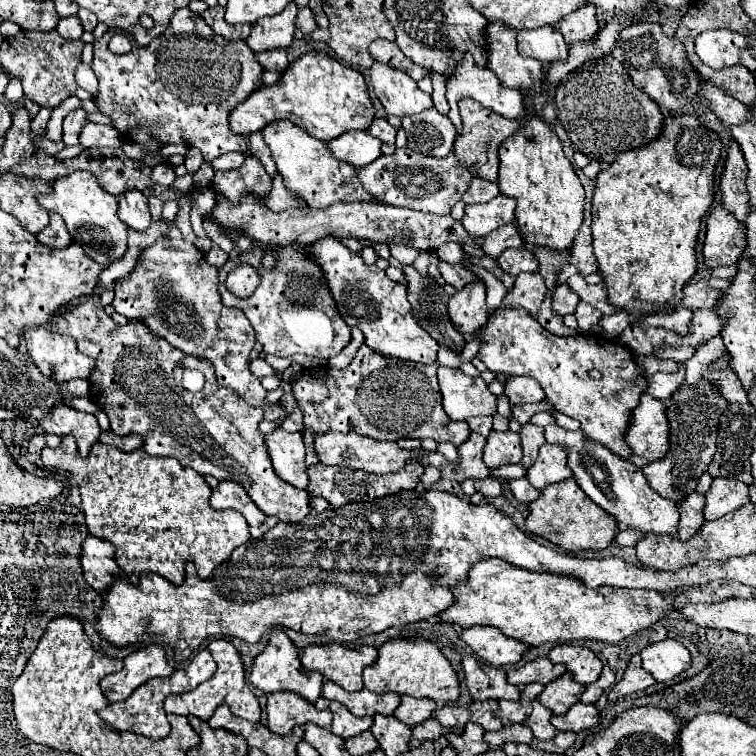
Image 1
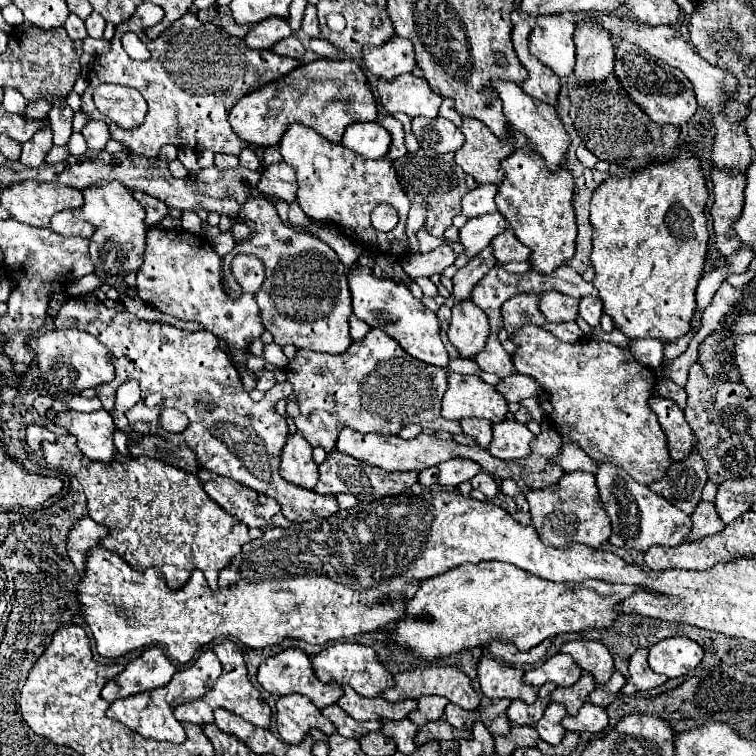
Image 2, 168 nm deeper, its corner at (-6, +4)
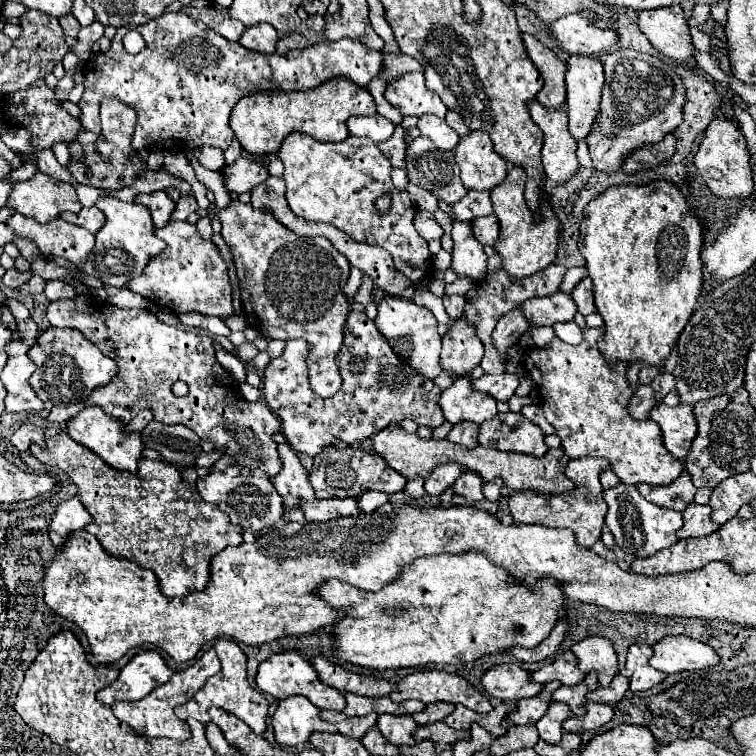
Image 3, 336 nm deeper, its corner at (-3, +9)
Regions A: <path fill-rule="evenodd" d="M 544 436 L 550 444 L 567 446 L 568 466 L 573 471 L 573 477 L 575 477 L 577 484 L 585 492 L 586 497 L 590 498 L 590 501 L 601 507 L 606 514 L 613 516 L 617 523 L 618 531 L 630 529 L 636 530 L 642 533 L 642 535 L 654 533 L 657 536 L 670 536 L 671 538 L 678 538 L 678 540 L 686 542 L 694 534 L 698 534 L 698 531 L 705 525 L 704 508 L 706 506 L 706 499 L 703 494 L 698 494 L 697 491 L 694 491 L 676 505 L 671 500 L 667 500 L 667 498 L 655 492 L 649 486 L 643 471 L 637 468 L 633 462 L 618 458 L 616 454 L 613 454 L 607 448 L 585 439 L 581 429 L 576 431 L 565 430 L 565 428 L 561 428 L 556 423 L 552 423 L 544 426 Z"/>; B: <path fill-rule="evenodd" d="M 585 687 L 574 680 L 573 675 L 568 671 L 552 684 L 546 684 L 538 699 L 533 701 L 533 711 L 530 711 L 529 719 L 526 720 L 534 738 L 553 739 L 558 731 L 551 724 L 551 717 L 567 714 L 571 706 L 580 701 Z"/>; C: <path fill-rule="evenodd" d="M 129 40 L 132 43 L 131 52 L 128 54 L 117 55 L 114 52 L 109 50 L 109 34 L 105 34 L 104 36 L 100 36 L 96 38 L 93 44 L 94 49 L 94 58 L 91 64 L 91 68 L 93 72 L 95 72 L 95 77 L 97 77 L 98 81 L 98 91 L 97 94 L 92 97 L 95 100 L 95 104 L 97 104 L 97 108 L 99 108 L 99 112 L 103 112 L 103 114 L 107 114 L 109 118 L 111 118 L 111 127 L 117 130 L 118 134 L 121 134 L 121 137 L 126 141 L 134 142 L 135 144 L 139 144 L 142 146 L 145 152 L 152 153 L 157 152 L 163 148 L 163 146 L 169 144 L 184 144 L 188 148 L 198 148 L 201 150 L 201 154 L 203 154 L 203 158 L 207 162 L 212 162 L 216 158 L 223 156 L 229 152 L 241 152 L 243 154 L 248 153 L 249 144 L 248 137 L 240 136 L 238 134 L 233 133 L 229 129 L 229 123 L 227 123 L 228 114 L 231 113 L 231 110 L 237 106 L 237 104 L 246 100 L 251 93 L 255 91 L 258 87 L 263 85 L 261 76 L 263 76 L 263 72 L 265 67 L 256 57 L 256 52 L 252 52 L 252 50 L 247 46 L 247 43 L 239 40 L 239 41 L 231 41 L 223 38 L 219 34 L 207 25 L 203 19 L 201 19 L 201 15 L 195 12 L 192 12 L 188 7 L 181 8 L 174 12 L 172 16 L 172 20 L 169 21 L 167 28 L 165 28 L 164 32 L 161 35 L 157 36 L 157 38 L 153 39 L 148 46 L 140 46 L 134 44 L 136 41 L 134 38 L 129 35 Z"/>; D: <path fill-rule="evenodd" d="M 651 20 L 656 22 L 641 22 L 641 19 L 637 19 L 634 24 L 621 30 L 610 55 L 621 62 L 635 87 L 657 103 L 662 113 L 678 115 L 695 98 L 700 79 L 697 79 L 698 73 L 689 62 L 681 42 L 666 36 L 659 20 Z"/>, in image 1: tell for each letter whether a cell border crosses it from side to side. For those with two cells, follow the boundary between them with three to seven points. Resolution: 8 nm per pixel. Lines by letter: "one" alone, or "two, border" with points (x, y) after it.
A: two, border (678, 505), (678, 521), (678, 537)
B: two, border (538, 698), (546, 706), (554, 714)
C: one
D: one

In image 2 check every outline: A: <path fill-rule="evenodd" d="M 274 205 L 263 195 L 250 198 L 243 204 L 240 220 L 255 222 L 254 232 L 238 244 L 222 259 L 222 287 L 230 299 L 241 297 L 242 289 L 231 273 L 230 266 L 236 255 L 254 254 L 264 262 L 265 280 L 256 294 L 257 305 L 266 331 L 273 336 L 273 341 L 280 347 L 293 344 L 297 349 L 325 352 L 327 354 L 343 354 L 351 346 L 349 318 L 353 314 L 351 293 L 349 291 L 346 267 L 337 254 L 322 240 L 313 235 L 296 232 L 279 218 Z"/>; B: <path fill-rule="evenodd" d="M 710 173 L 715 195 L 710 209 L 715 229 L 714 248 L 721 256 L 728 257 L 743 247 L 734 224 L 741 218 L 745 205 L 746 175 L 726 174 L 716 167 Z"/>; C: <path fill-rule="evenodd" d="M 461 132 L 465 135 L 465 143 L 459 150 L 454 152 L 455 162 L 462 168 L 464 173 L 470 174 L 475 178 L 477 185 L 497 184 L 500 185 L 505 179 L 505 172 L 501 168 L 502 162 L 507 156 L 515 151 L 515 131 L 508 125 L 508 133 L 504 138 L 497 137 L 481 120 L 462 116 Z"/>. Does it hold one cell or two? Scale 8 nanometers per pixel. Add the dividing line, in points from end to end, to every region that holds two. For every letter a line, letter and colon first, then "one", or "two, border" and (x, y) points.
A: one
B: one
C: one

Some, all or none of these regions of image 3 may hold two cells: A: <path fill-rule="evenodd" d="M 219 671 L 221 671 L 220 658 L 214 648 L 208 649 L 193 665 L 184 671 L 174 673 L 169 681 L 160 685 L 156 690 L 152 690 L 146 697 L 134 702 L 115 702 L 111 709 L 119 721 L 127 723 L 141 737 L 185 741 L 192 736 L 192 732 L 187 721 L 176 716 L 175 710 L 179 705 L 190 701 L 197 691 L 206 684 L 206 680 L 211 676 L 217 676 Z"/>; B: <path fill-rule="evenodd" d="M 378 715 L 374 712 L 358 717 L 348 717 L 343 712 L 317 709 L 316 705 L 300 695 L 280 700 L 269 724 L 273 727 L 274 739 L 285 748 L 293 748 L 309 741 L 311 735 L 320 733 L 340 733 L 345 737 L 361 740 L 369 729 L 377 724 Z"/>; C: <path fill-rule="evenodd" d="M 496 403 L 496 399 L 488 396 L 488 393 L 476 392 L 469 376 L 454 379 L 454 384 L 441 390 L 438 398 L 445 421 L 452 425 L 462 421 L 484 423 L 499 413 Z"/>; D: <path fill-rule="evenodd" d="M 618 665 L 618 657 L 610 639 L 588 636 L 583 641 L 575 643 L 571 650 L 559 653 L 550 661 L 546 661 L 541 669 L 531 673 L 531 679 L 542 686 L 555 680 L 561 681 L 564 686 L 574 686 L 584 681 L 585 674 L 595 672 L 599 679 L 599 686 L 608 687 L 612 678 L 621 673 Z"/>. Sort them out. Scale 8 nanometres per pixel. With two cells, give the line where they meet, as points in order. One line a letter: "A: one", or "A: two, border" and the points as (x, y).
A: one
B: two, border (321, 710), (319, 715), (324, 720), (332, 723), (337, 731)
C: one
D: two, border (571, 649), (571, 652), (577, 658), (577, 667), (584, 674)

